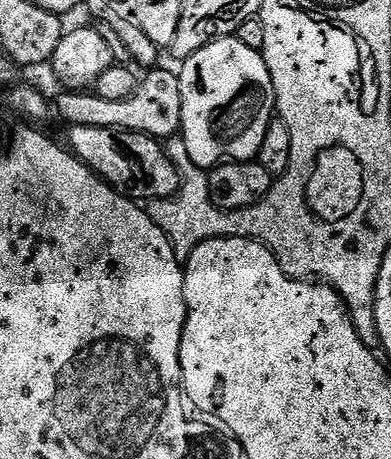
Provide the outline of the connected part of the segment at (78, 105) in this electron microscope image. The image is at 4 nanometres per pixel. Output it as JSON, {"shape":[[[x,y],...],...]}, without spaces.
{"shape":[[[156,67],[148,71],[147,76],[138,81],[135,92],[121,102],[109,102],[91,90],[63,90],[53,108],[67,126],[101,126],[102,128],[120,128],[130,132],[140,132],[160,142],[167,142],[170,136],[178,137],[181,132],[181,86],[174,71]]]}

